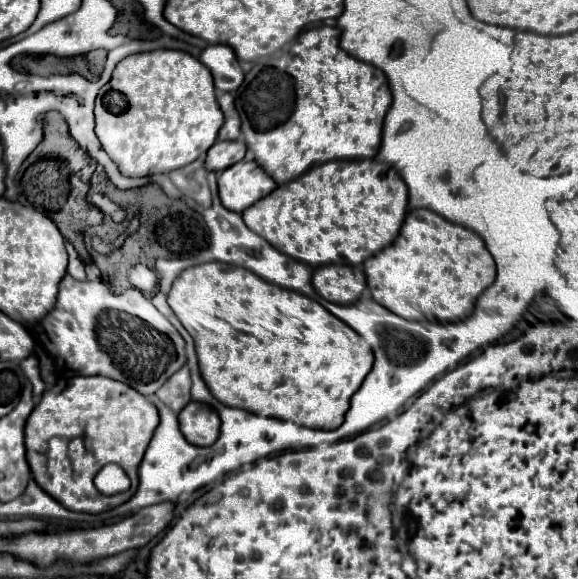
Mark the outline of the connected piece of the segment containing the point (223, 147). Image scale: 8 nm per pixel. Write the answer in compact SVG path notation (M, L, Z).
M216 142L208 154L206 154L206 170L214 170L214 172L222 172L228 166L240 162L246 154L246 144L244 142Z

